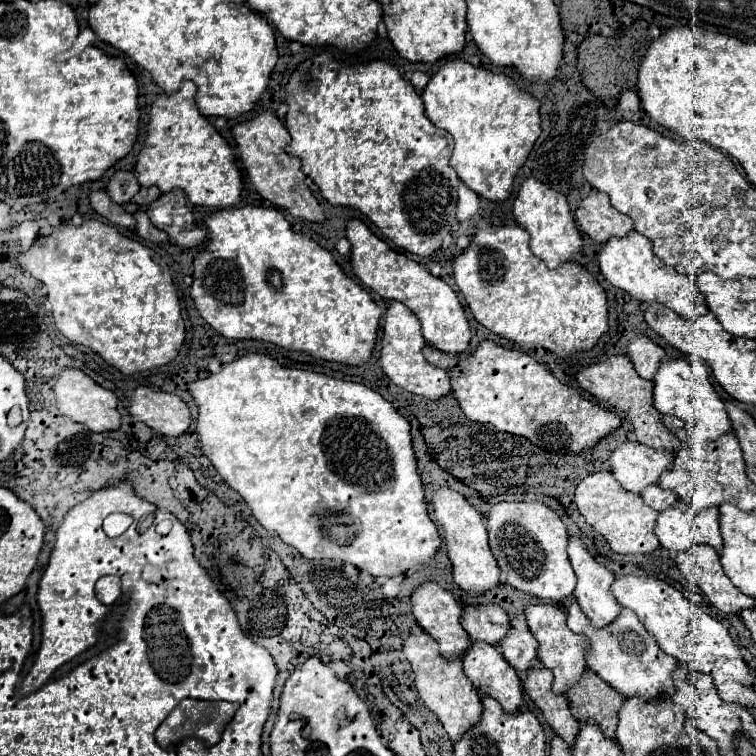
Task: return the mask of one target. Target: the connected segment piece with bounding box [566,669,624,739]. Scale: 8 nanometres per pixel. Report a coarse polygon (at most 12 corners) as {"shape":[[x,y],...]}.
{"shape":[[586,669],[566,691],[578,721],[616,737],[624,697]]}

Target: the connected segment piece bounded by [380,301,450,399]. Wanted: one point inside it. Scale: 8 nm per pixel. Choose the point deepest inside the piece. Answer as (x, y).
(401, 358)

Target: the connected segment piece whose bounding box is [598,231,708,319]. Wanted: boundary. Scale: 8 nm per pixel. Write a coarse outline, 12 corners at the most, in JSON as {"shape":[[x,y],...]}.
{"shape":[[636,231],[610,237],[602,275],[644,303],[708,313],[696,279]]}

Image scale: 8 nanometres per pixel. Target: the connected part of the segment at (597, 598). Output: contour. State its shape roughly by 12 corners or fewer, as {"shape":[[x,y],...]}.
{"shape":[[576,537],[568,557],[578,605],[596,627],[620,613],[610,593],[614,573]]}

